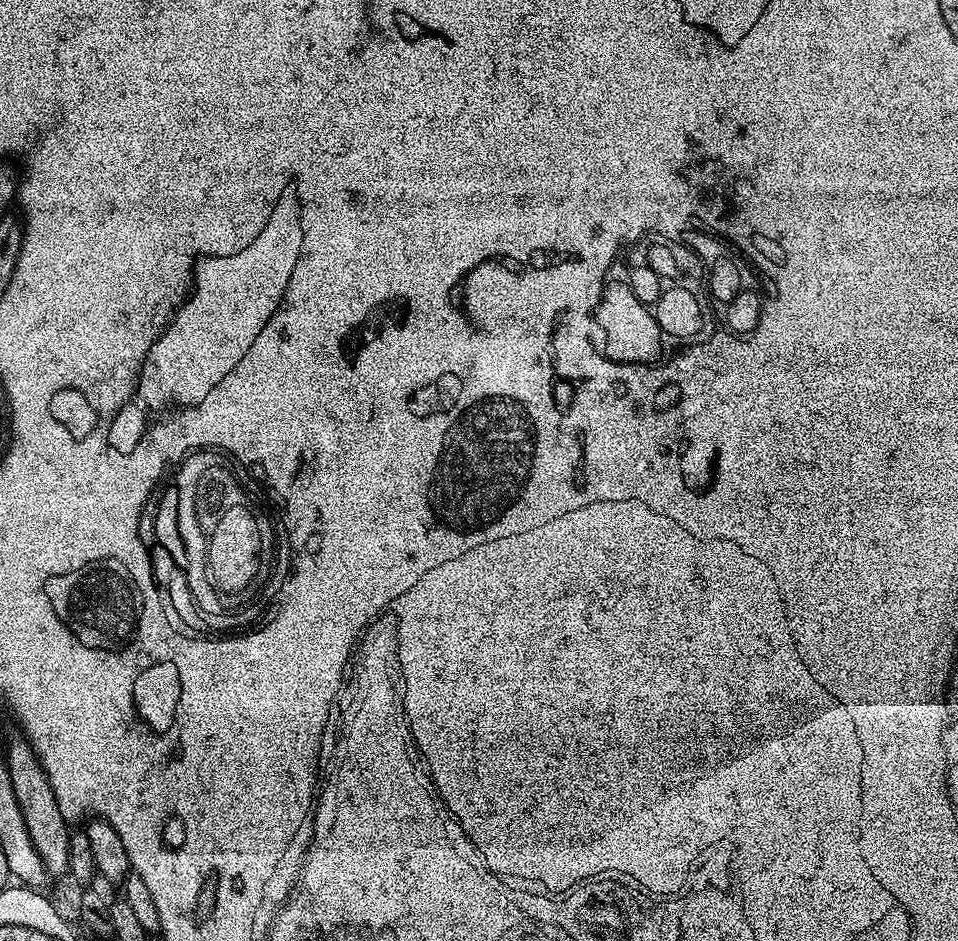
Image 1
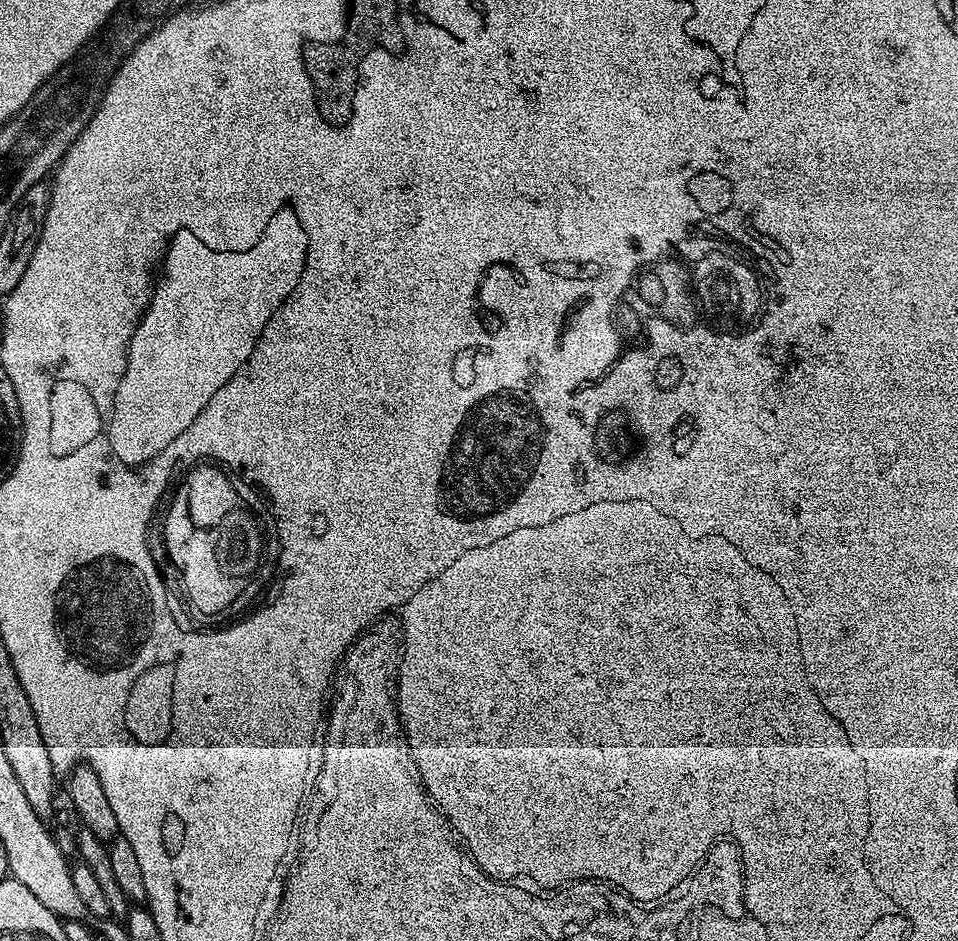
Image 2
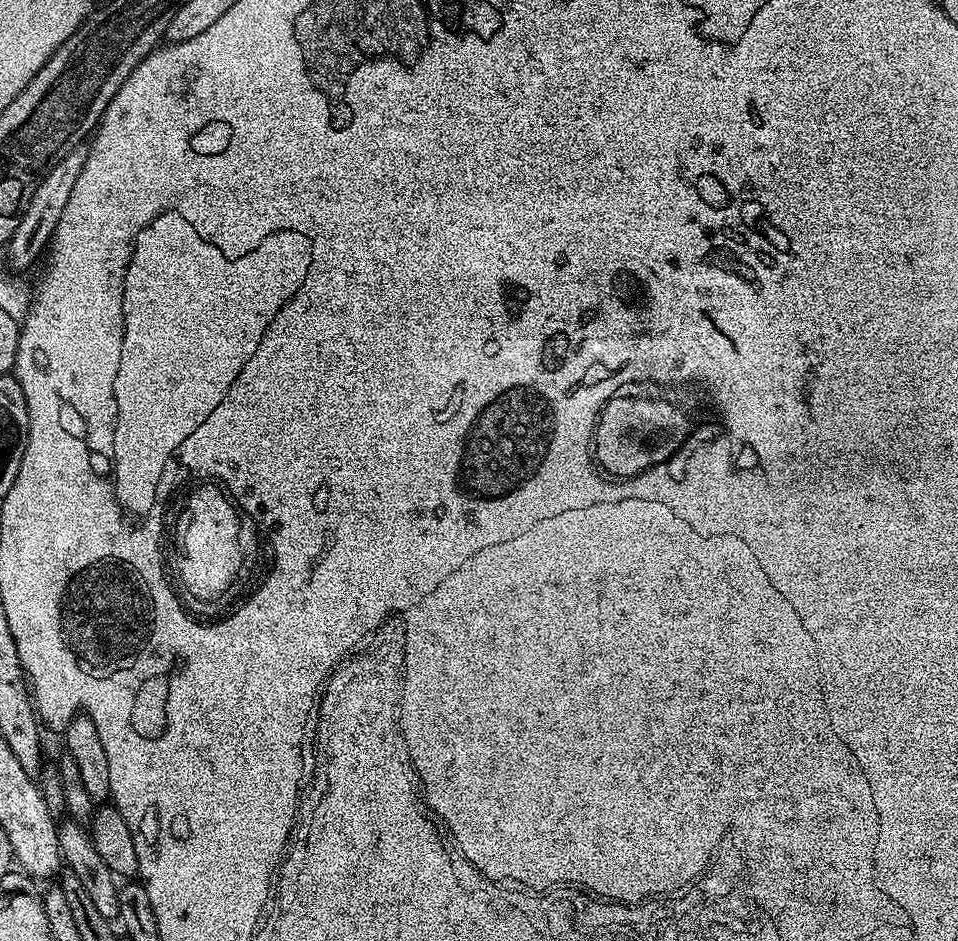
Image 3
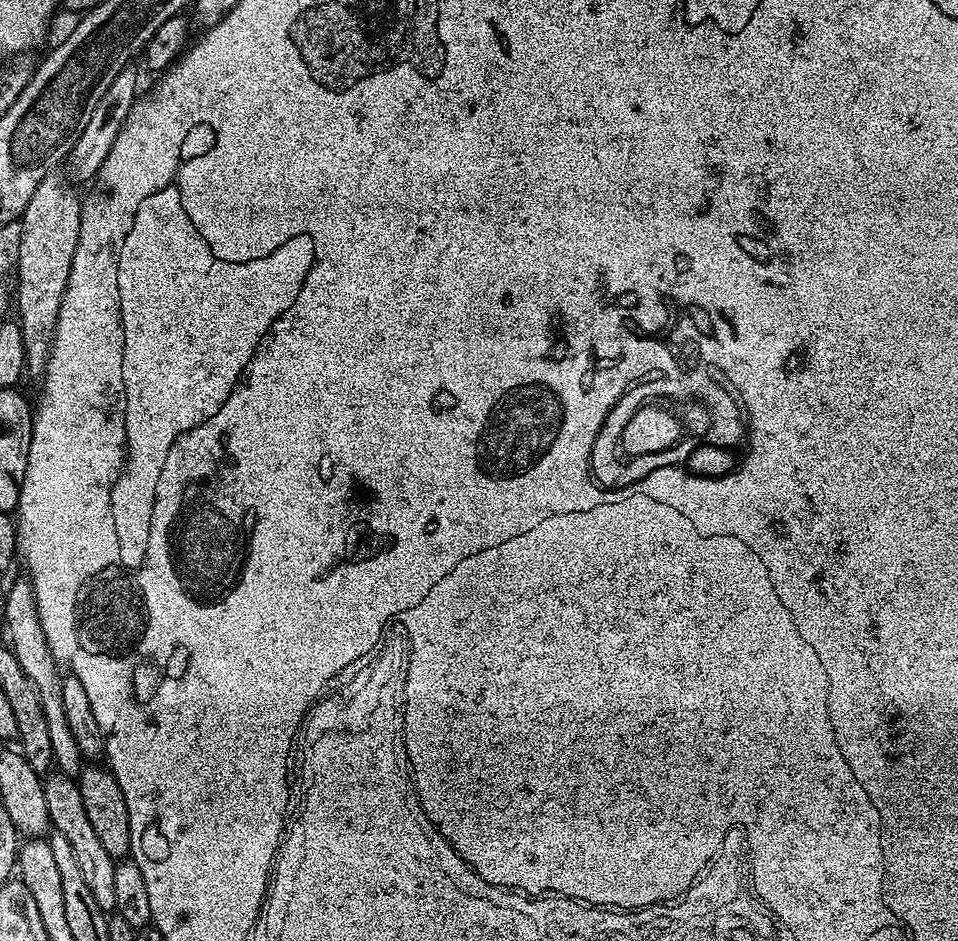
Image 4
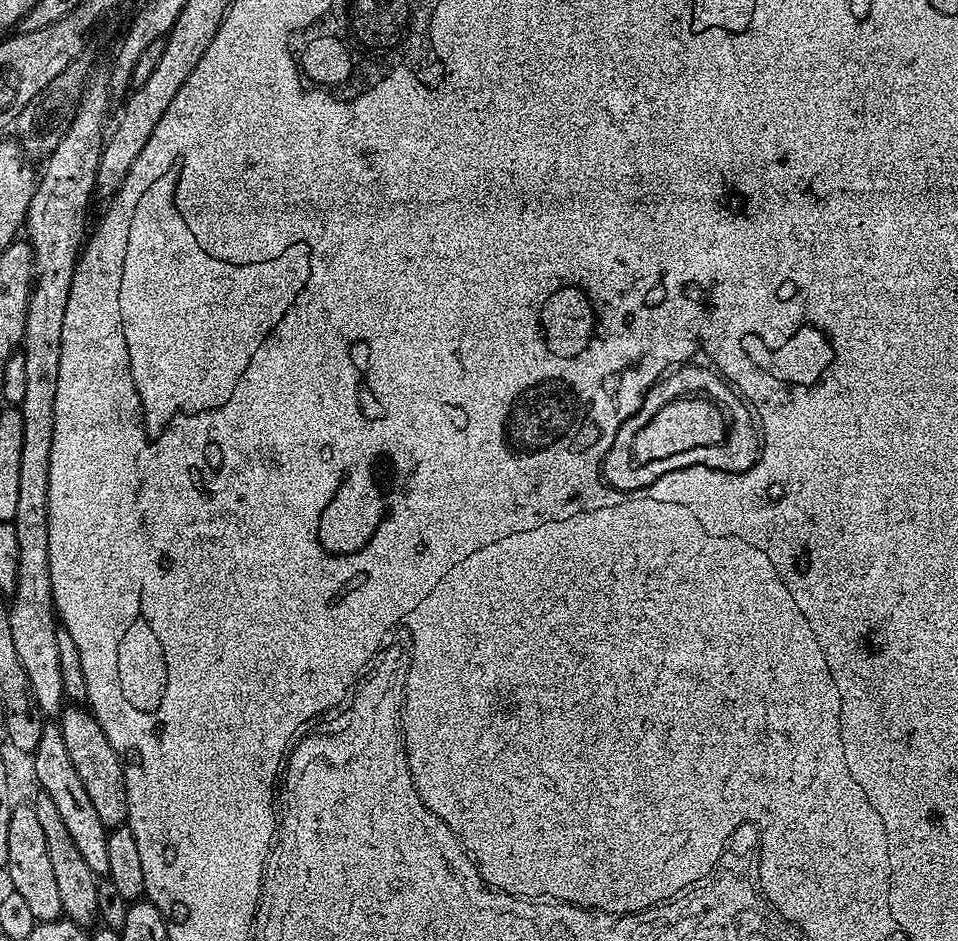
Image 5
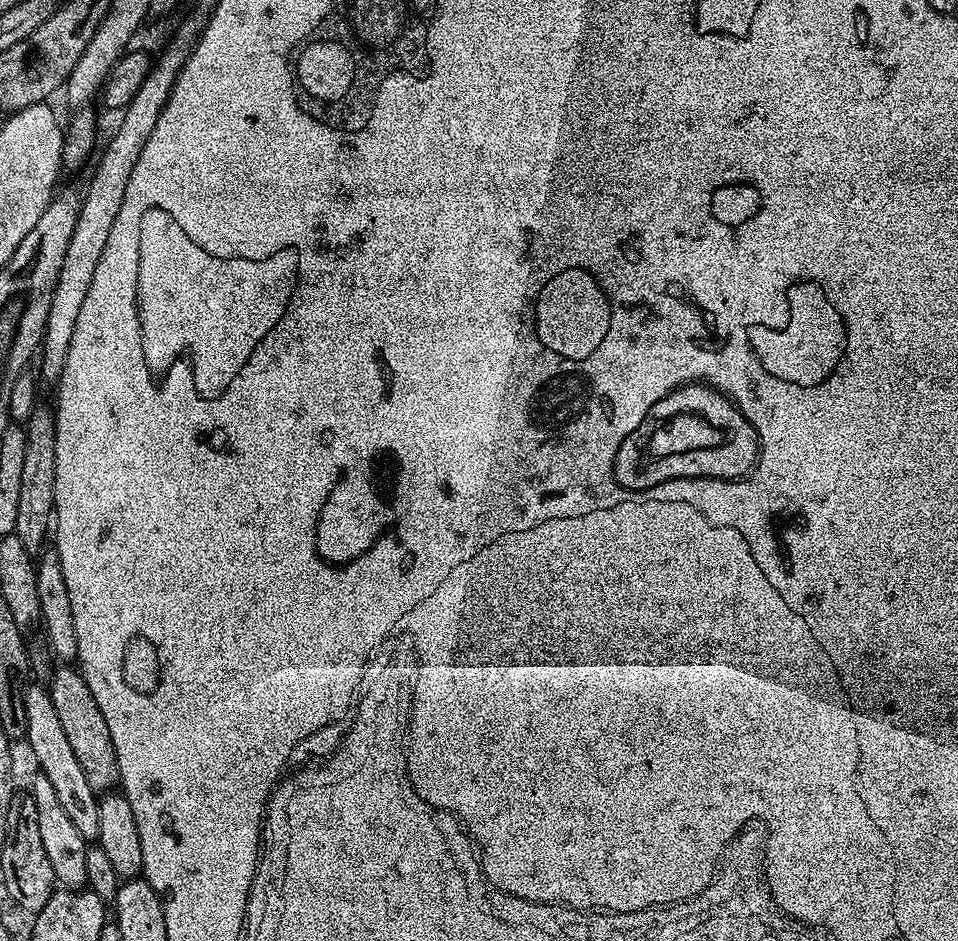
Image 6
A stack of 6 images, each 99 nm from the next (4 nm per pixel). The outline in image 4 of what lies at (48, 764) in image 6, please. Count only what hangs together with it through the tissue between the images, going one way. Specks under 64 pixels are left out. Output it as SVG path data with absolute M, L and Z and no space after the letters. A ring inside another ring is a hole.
M59 770L45 775L43 782L49 825L60 832L62 838L66 838L66 842L70 842L70 850L74 850L74 862L78 862L78 870L82 870L82 878L86 886L90 886L90 894L94 894L94 902L102 906L104 913L111 913L116 906L114 870L117 861L113 860L110 854L106 854L102 842L98 839L98 834L90 827L90 818L86 818L86 806L82 802L79 783Z

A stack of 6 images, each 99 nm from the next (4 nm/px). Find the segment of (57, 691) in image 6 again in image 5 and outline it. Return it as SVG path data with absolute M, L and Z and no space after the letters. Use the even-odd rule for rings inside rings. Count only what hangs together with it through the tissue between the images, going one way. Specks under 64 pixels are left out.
M84 706L65 707L58 717L58 723L66 750L70 753L70 762L74 770L78 770L78 778L82 778L82 787L90 802L94 802L98 818L102 818L104 827L109 830L121 827L128 818L124 764L114 746L110 746L110 738L106 738L96 717Z

